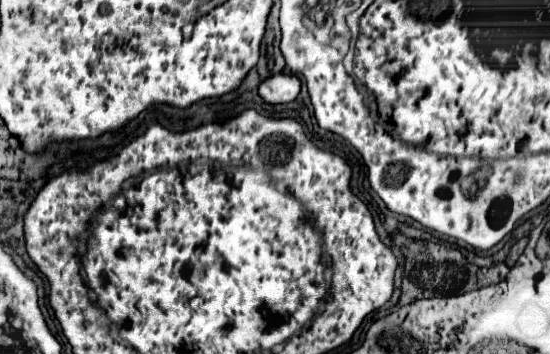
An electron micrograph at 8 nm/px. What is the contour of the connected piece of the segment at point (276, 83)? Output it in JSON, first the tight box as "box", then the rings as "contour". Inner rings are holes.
{"box":[258,74,300,104],"contour":[[[274,74],[260,84],[258,94],[266,104],[288,104],[300,94],[300,80],[296,76]]]}

